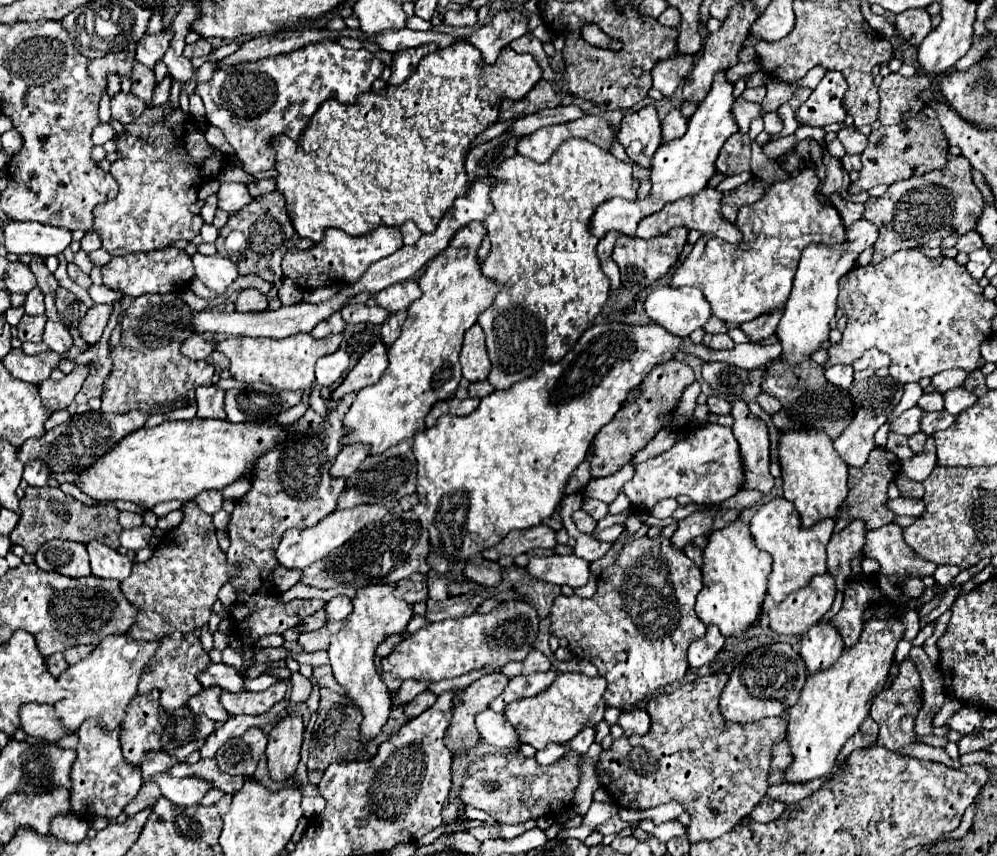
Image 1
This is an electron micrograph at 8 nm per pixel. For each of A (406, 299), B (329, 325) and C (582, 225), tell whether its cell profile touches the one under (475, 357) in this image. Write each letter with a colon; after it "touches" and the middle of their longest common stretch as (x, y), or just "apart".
A: apart
B: apart
C: touches (486, 348)

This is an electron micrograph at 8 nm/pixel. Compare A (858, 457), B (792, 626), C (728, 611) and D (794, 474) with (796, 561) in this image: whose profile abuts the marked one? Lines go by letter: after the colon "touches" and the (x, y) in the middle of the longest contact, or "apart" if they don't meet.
A: apart
B: touches (802, 587)
C: touches (765, 551)
D: touches (799, 514)

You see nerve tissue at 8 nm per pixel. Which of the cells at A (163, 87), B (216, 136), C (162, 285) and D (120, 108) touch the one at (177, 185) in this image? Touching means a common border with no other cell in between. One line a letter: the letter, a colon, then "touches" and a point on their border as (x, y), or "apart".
A: touches (160, 105)
B: touches (211, 145)
C: touches (141, 251)
D: touches (137, 118)

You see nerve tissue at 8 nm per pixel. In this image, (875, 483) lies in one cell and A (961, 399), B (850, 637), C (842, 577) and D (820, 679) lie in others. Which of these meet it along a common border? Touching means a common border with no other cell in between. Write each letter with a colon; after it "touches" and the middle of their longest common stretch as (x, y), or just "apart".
A: apart
B: touches (880, 527)
C: touches (851, 522)
D: apart

